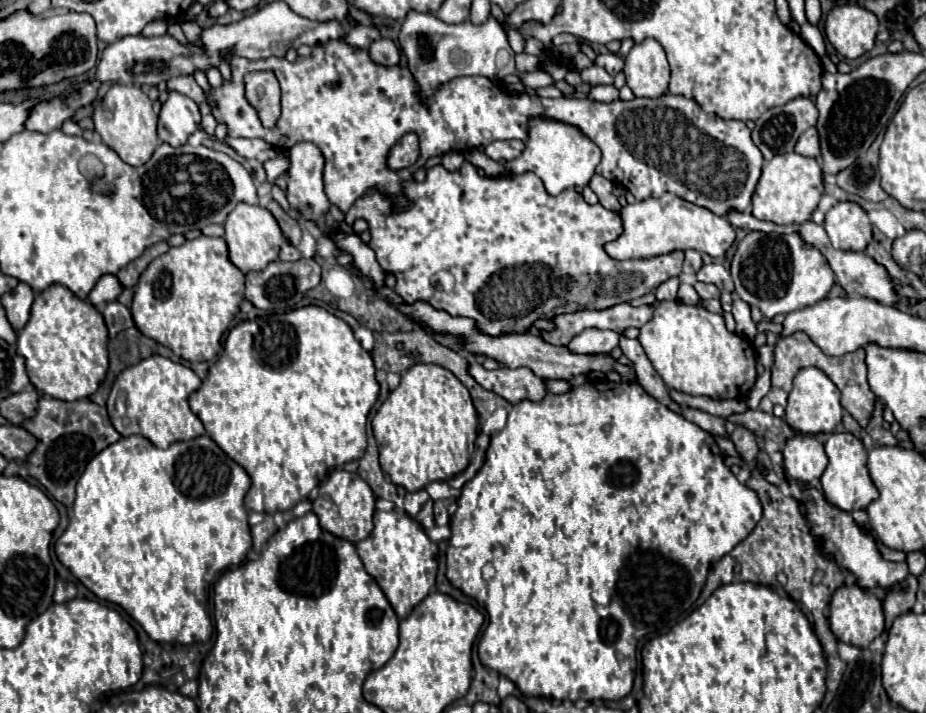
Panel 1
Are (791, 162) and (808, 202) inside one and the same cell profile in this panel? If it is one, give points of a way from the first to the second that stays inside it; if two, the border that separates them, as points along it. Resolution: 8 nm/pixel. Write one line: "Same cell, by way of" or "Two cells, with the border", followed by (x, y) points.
Same cell, by way of (791, 189)

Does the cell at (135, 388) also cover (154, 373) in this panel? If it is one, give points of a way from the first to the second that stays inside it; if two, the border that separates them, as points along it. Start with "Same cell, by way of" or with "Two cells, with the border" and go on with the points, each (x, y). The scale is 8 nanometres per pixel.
Same cell, by way of (148, 386)

